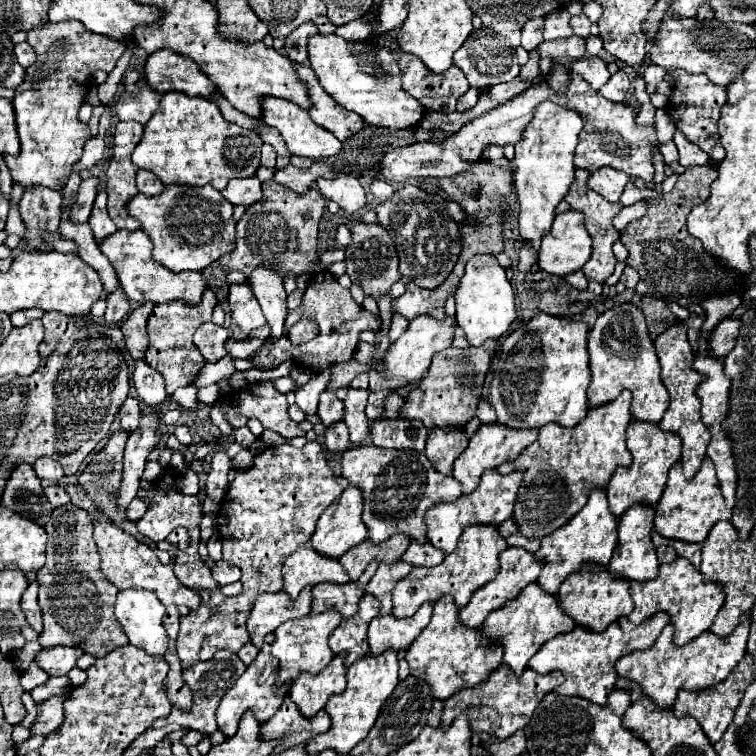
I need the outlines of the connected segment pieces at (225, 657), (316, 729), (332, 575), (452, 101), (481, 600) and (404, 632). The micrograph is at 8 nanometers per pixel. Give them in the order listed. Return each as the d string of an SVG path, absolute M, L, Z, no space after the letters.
M220 650L216 656L218 658L194 664L192 668L182 672L182 678L184 678L186 686L194 694L194 706L192 706L190 712L182 712L180 708L172 708L172 712L166 718L166 722L178 724L178 726L184 726L184 728L190 728L190 730L200 730L200 732L206 732L206 734L212 734L216 730L216 716L214 716L214 712L216 712L222 696L226 694L226 690L230 690L236 684L236 680L242 676L242 672L246 670L242 660L236 654L228 652L228 650Z
M286 696L280 710L260 728L262 740L274 740L274 738L290 738L294 744L306 744L312 736L322 734L330 728L330 716L322 710L314 718L306 720L298 712L296 704Z
M300 546L282 566L282 578L284 578L284 592L288 592L290 600L294 600L302 588L332 582L332 584L346 584L350 578L342 570L342 564L338 560L330 560L310 546Z
M402 54L398 64L402 70L402 88L418 98L428 110L454 112L458 98L470 88L466 76L456 66L436 74L410 54Z
M506 548L502 554L500 554L500 572L498 576L488 582L486 586L478 588L470 600L470 604L466 608L462 608L458 612L458 618L462 620L462 624L470 630L476 630L478 626L482 626L482 622L486 620L486 616L498 608L502 608L506 602L514 600L514 596L518 596L522 592L522 588L526 588L526 584L532 584L536 582L538 574L542 570L542 562L534 562L532 554L526 552L524 548Z
M422 604L422 608L404 620L396 620L394 616L376 616L368 626L368 642L370 654L380 656L386 650L406 650L416 640L416 636L428 626L432 616L432 604Z

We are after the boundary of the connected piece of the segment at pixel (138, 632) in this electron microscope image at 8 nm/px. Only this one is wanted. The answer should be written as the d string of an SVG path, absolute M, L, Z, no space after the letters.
M126 588L120 590L114 602L114 616L120 624L120 628L126 632L128 642L132 646L138 646L146 650L150 656L164 656L168 650L168 636L162 626L162 616L164 616L164 606L162 602L154 596L154 592L144 590L144 588Z

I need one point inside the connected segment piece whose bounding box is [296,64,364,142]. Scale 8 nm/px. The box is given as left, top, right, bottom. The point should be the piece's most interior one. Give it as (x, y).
(326, 112)

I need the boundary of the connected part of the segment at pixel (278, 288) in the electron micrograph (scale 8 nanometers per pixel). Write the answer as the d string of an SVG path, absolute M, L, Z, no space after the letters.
M256 268L250 274L248 282L254 290L254 296L258 298L260 306L262 306L266 322L272 328L272 336L264 342L268 346L282 336L284 318L288 314L284 282L282 282L282 276L278 276L278 272L274 272L274 268Z

